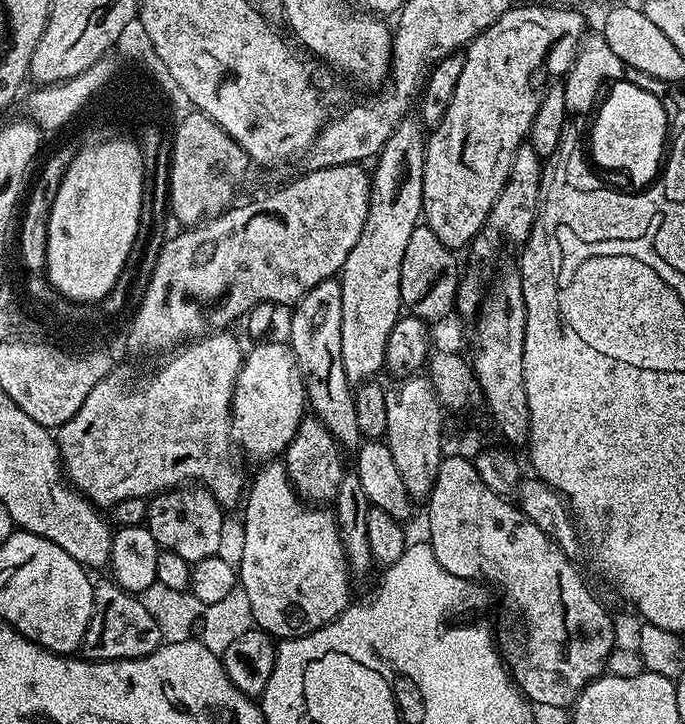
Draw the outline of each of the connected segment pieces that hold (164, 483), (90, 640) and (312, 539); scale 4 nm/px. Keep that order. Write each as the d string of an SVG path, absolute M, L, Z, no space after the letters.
M216 330L209 335L185 343L179 350L173 351L169 355L173 356L157 372L152 372L149 376L140 376L135 380L128 372L113 370L109 372L106 378L102 378L102 382L98 382L98 386L94 386L94 390L90 390L90 394L86 394L86 402L82 402L78 414L74 414L74 418L66 421L55 433L56 443L60 446L60 458L64 466L64 471L72 487L82 493L82 495L88 497L93 504L104 510L111 509L113 505L122 502L124 499L134 498L135 496L151 498L161 492L176 490L181 486L191 484L207 488L208 493L225 510L231 510L236 503L239 505L246 492L246 476L244 480L244 464L240 461L242 452L238 447L237 441L234 439L232 395L236 389L236 379L240 373L240 368L244 365L246 352L243 347L240 349L239 342L230 333L231 331L228 330Z
M111 578L95 581L92 589L92 617L82 645L83 659L137 660L155 652L161 643L158 622L140 598L119 588Z
M268 462L261 476L251 477L250 487L246 492L246 503L244 508L244 541L240 544L240 560L238 559L238 584L244 588L246 595L250 598L251 609L253 610L253 618L255 627L261 628L262 631L268 633L273 638L291 638L293 636L305 636L314 630L318 630L322 626L332 623L335 616L341 616L345 608L350 603L348 597L348 575L350 569L348 566L348 555L344 552L344 543L340 537L340 526L336 521L335 511L329 510L324 506L313 506L311 503L305 502L296 492L296 487L292 485L292 480L288 476L288 470L280 462Z

